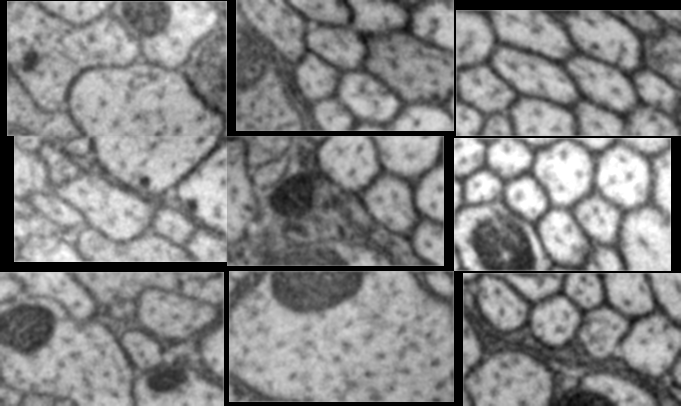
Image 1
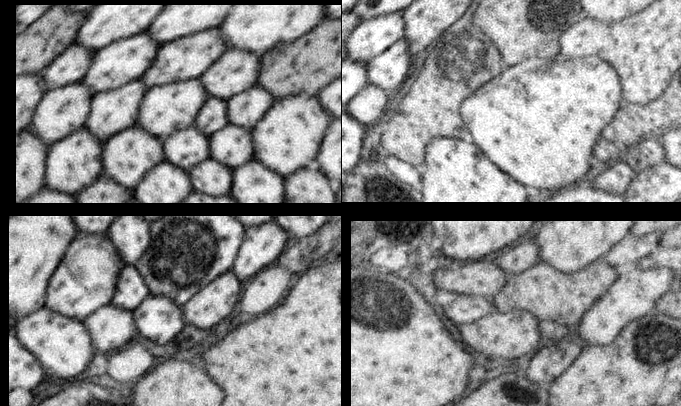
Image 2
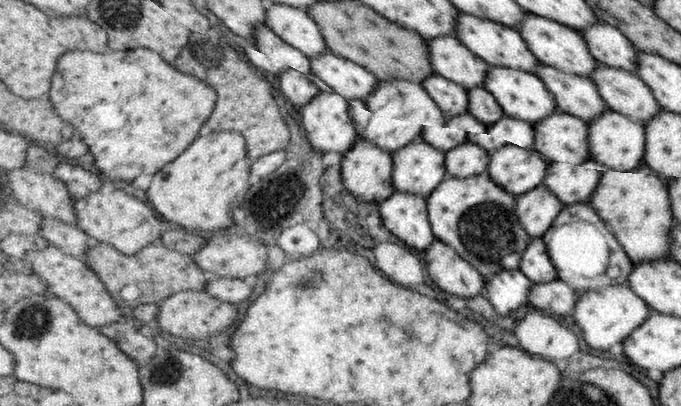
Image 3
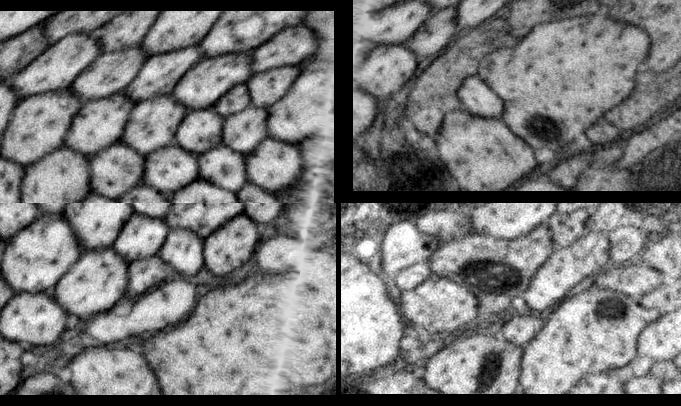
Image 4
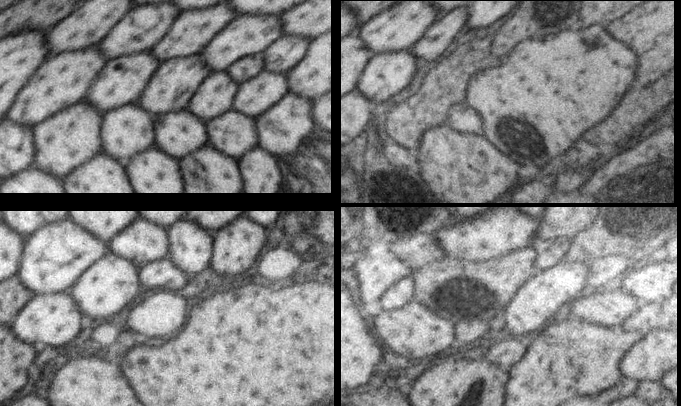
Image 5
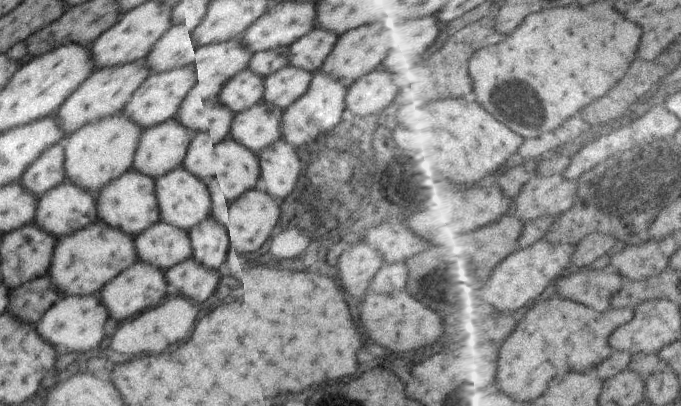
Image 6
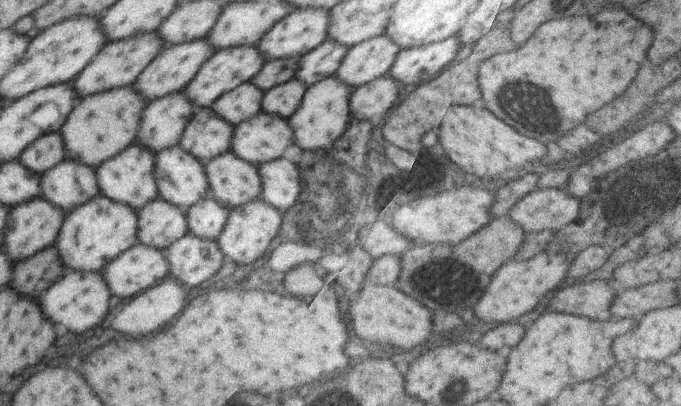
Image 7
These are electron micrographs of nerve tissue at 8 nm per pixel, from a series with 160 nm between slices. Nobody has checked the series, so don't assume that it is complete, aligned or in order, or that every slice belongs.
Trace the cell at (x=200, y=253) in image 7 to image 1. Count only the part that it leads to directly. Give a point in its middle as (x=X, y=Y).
(x=600, y=329)

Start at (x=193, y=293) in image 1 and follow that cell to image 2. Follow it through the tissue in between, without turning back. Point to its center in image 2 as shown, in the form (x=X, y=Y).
(x=465, y=310)

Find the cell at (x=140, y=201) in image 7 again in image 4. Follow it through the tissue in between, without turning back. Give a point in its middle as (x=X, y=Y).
(x=99, y=208)

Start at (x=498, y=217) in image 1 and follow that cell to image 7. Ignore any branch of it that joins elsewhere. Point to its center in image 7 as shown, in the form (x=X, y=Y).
(x=233, y=182)

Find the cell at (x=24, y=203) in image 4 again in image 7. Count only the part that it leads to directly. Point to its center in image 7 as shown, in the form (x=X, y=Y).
(x=68, y=185)

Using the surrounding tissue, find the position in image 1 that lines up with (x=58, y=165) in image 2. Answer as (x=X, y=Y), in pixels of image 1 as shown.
(x=626, y=162)

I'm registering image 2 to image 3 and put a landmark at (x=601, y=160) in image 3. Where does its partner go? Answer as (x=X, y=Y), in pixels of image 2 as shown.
(x=103, y=162)

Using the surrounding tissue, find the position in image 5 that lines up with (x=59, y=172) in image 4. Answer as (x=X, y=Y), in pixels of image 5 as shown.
(x=58, y=145)

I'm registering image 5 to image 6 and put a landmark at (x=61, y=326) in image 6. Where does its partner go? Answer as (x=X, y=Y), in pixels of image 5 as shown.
(x=50, y=312)

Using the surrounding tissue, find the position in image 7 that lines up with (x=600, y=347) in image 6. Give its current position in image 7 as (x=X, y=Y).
(x=613, y=357)

